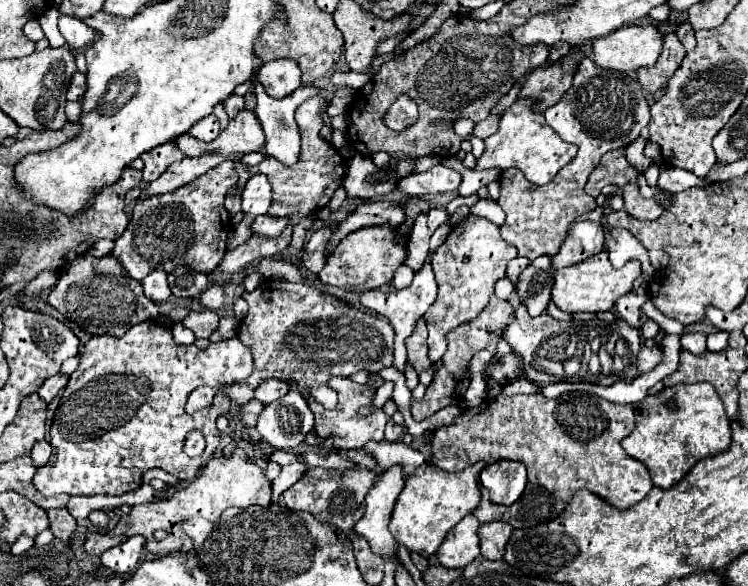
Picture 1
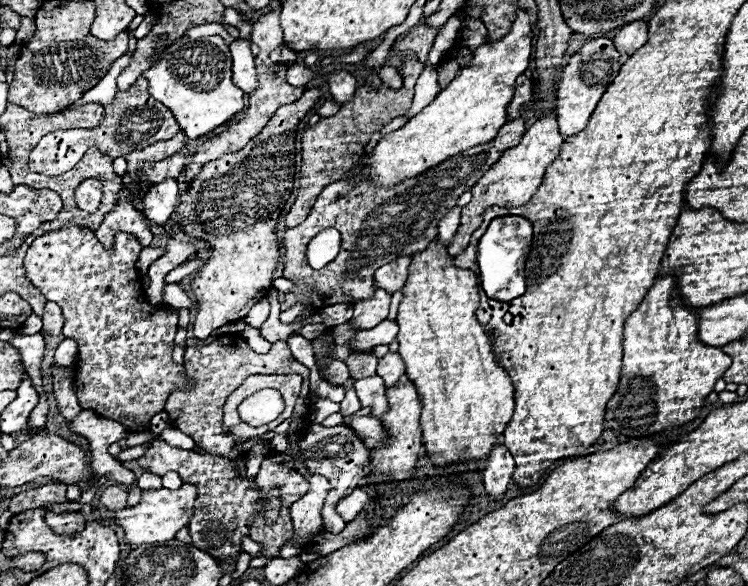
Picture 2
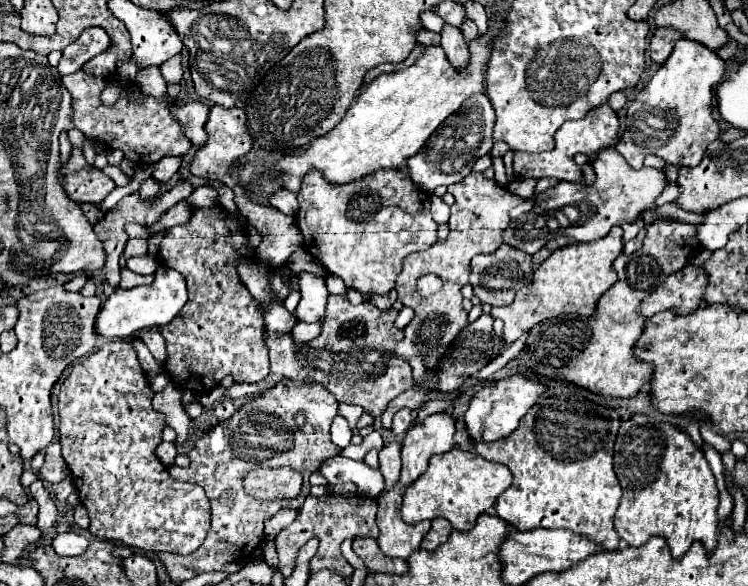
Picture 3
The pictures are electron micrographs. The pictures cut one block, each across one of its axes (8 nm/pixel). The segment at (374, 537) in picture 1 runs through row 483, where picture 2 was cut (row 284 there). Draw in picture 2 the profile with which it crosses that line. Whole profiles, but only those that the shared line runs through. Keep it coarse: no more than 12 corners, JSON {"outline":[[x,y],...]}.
{"outline":[[410,258],[380,266],[376,286],[390,294],[402,290],[408,278]]}

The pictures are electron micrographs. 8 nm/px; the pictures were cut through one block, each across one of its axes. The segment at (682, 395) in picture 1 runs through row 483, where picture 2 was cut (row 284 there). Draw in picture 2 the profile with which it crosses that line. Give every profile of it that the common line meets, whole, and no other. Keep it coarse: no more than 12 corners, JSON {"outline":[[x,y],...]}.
{"outline":[[676,276],[624,326],[606,428],[694,420],[732,358],[698,340]]}

